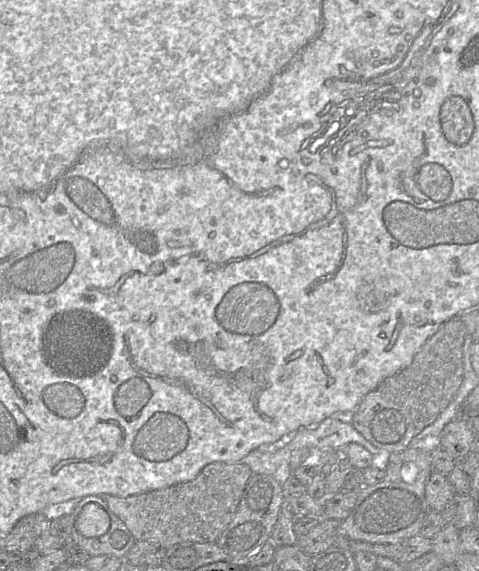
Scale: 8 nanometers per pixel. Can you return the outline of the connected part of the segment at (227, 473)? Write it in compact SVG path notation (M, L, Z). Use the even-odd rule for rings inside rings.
M213 462L213 463L207 464L193 480L190 480L188 482L182 482L182 483L168 486L162 489L152 490L149 492L135 494L135 495L131 495L128 497L118 497L118 496L100 496L100 497L105 497L105 501L109 509L124 522L124 524L130 530L130 532L132 533L136 541L146 540L146 541L151 541L151 542L157 542L161 544L162 546L164 546L165 548L170 548L173 545L183 543L183 542L213 542L213 543L216 543L217 538L220 536L220 534L225 530L225 528L228 526L228 524L233 519L234 514L239 505L241 496L243 494L243 491L251 475L252 475L252 471L250 467L244 463L241 463L241 462L238 462L238 463Z

